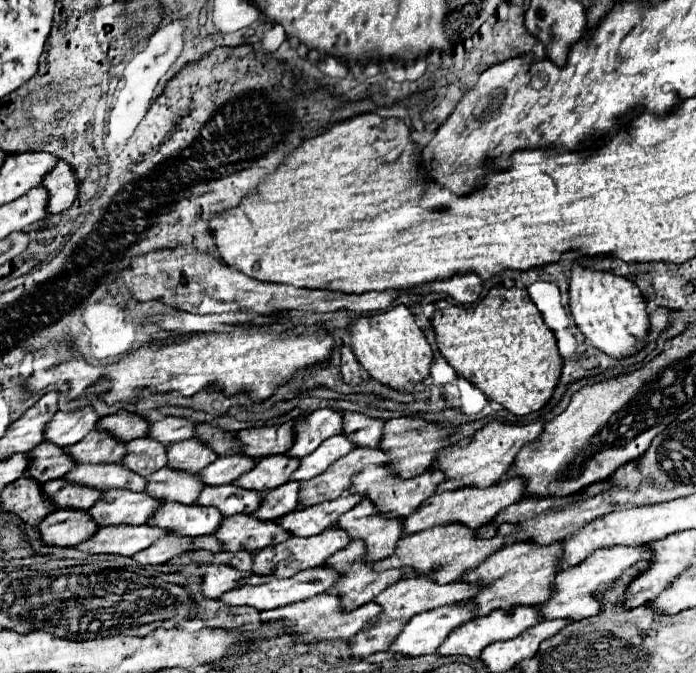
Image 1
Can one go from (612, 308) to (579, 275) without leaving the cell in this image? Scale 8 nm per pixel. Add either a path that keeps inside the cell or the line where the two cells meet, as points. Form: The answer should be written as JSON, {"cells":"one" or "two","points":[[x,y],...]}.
{"cells":"one","points":[[591,299]]}

